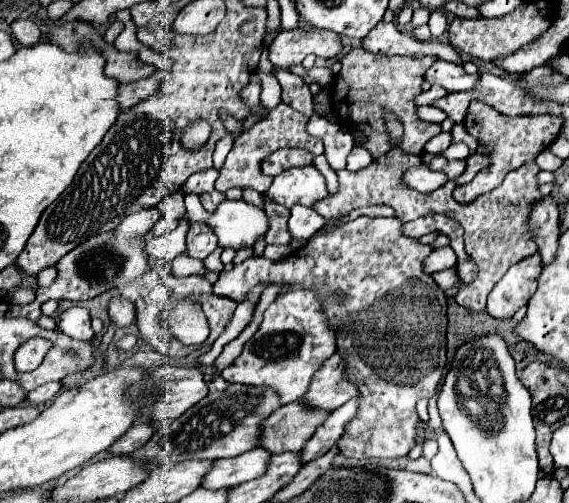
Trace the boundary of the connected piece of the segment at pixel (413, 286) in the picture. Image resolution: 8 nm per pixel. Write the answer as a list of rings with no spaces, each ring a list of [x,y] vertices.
[[[358,217],[356,221],[348,221],[330,231],[318,231],[306,245],[278,261],[250,257],[244,263],[234,265],[234,269],[220,273],[220,291],[234,295],[228,299],[236,303],[242,303],[246,299],[244,295],[248,295],[258,283],[282,285],[284,288],[279,294],[310,289],[320,297],[328,325],[340,333],[336,335],[336,353],[344,357],[346,379],[356,383],[360,397],[360,409],[350,425],[344,427],[338,441],[338,449],[346,457],[388,459],[408,455],[414,447],[416,423],[420,421],[414,409],[416,401],[436,395],[438,381],[446,373],[446,295],[432,277],[422,271],[422,261],[430,251],[430,245],[404,237],[402,223],[396,217]]]

